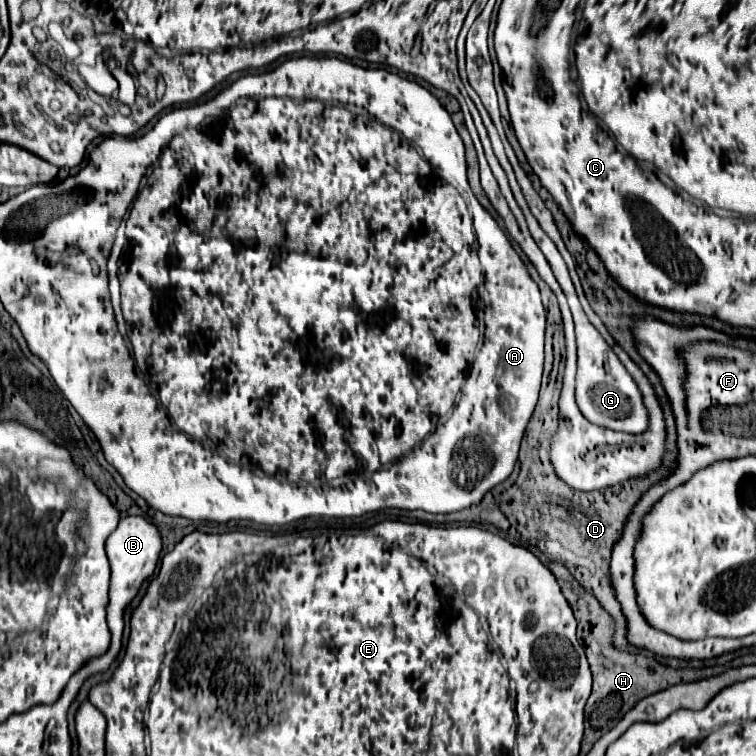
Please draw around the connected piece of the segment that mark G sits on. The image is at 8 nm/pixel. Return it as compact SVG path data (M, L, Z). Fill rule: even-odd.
M571 291L567 295L573 319L575 319L575 333L577 333L577 349L579 349L579 367L577 367L577 389L575 399L581 413L607 429L623 431L623 433L645 433L649 427L649 413L643 405L643 397L635 379L617 359L613 349L605 343L601 333L591 325L587 319L577 295Z

